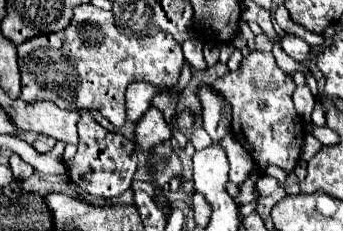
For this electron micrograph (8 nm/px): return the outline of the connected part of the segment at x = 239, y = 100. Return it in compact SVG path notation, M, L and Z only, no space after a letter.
M251 52L235 72L221 76L213 88L225 96L233 110L233 134L249 150L257 168L253 174L239 186L241 194L237 202L255 200L255 180L263 174L263 166L275 164L285 172L293 172L299 162L301 144L305 138L305 122L295 112L291 94L295 90L293 80L277 64L271 52Z

